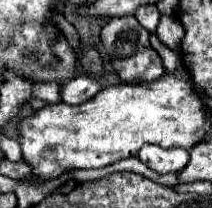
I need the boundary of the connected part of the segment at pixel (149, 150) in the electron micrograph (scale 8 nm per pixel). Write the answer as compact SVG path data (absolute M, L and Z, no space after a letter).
M146 144L140 148L138 158L154 172L168 174L180 172L188 164L188 150L186 148L162 148L154 144Z

